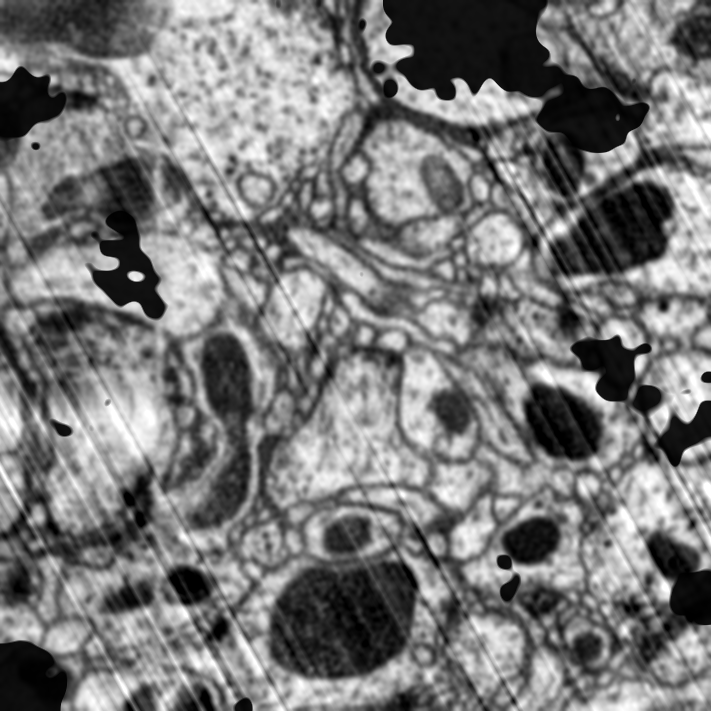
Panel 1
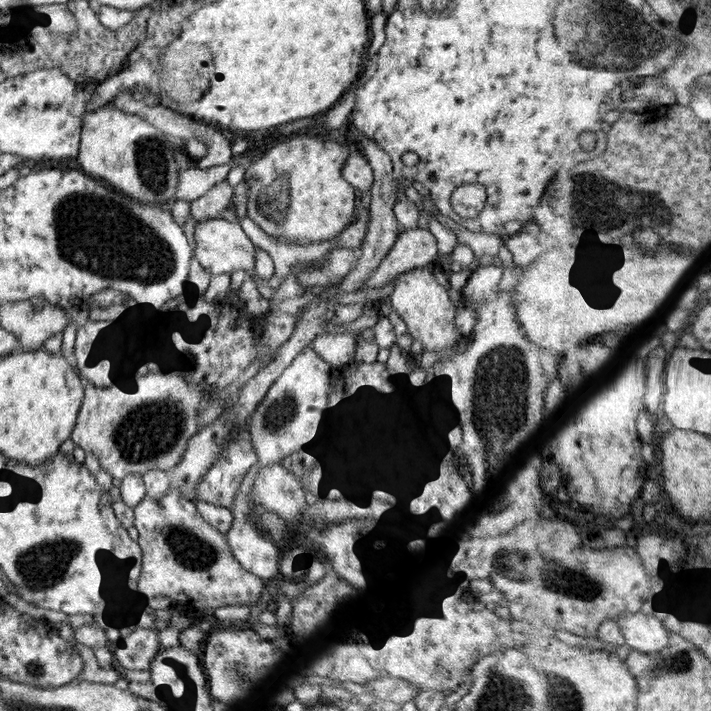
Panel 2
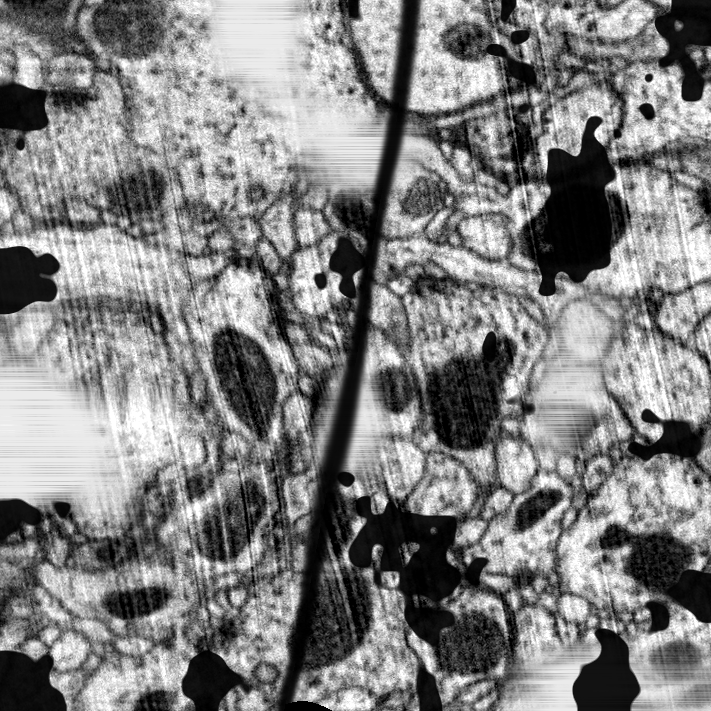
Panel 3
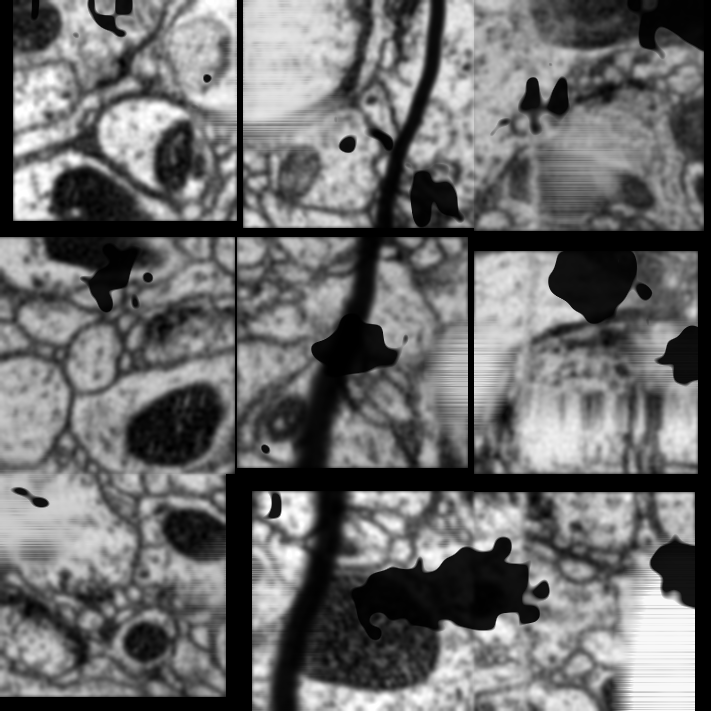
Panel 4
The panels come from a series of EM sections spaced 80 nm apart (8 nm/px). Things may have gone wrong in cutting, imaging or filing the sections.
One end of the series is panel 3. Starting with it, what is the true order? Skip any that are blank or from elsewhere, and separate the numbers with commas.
3, 2, 1, 4

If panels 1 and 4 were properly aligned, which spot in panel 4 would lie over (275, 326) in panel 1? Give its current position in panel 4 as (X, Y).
(405, 315)

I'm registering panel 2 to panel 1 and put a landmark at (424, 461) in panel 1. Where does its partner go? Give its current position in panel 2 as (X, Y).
(296, 471)

